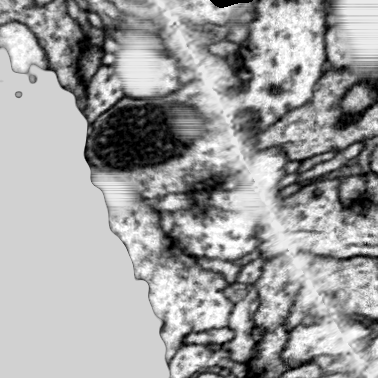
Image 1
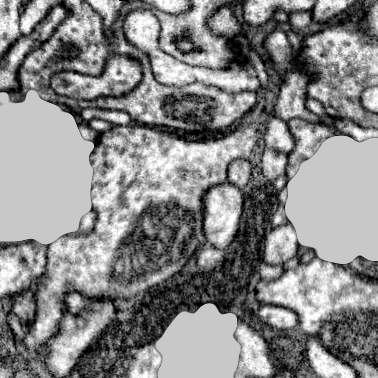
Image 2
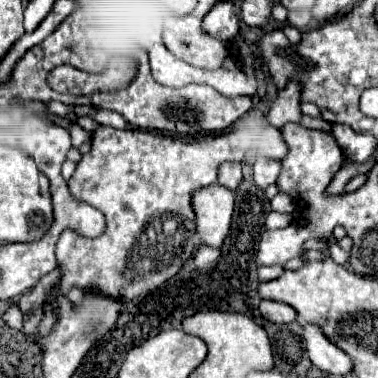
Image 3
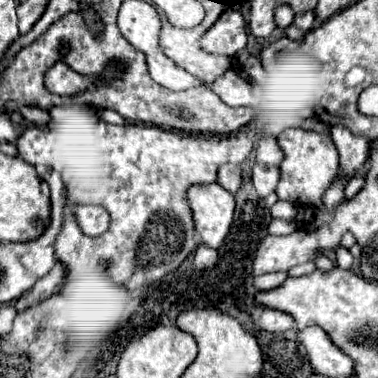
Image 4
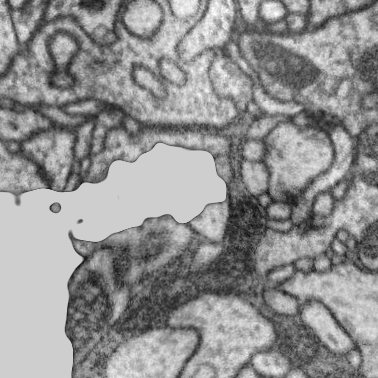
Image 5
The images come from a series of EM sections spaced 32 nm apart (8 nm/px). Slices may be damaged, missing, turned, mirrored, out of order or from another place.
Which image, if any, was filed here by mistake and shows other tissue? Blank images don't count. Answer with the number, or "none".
1

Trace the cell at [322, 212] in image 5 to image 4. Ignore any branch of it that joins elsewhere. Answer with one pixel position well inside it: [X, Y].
[335, 194]

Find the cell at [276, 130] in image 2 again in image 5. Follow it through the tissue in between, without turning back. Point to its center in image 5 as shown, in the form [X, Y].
[252, 151]

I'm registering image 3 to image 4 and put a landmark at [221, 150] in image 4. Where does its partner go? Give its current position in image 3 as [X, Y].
[221, 146]

